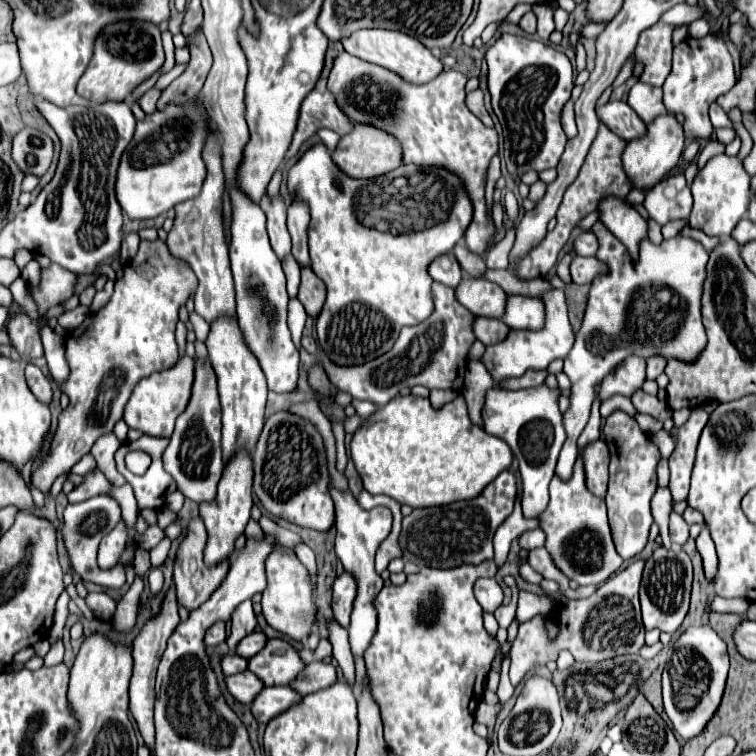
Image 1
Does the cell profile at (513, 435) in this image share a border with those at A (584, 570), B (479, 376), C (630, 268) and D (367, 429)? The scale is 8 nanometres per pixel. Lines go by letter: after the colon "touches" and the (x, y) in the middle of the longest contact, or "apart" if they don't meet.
A: touches (548, 496)
B: touches (483, 406)
C: touches (563, 443)
D: touches (499, 438)

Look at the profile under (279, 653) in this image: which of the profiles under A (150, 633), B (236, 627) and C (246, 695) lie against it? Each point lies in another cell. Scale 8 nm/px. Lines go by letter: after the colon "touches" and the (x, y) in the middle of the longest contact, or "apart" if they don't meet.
A: apart
B: apart
C: touches (256, 677)

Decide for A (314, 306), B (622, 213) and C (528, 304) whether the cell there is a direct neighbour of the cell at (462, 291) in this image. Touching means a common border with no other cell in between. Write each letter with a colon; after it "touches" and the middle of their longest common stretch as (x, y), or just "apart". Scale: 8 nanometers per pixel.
A: apart
B: apart
C: touches (504, 306)

